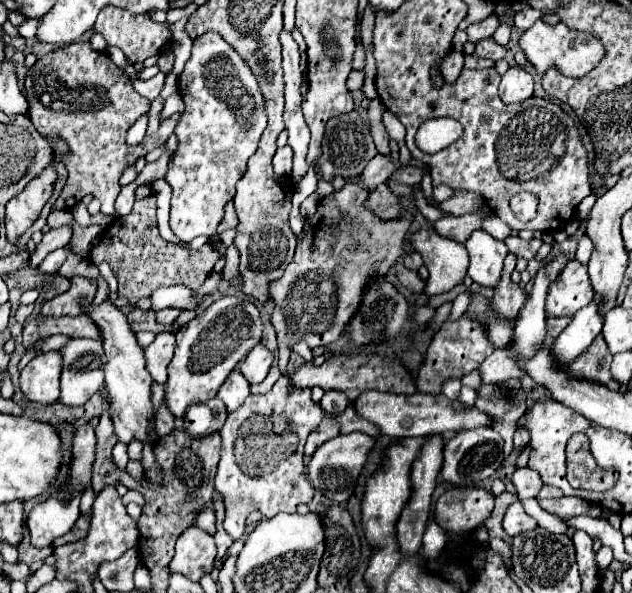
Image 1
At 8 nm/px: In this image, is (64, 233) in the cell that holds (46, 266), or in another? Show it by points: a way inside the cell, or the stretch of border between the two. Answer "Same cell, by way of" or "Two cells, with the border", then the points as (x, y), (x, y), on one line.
Two cells, with the border (39, 265), (51, 252), (54, 252), (59, 248), (70, 245)

